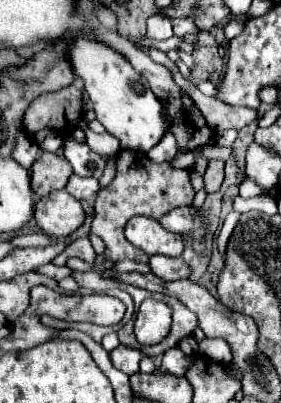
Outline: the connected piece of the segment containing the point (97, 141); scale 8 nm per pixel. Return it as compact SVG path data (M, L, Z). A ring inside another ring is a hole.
M86 129L86 143L90 145L92 151L96 151L102 157L108 157L108 155L114 155L120 151L120 141L110 133L98 135L98 133Z

